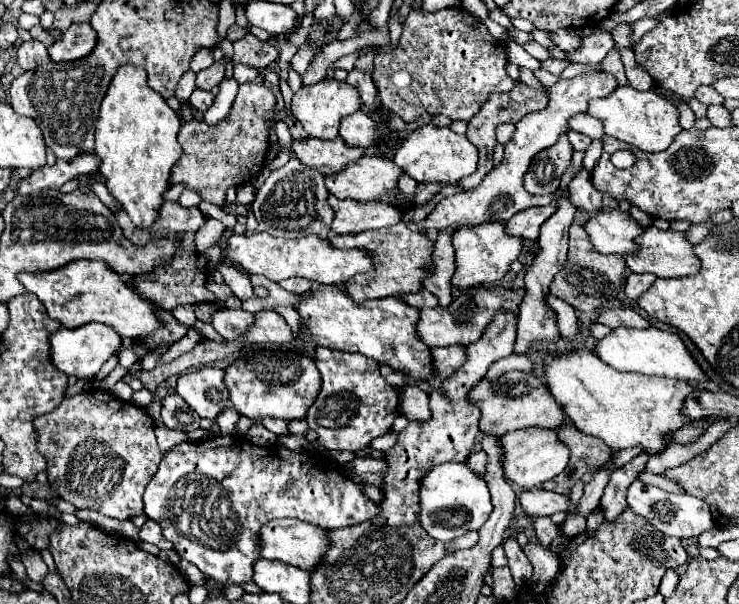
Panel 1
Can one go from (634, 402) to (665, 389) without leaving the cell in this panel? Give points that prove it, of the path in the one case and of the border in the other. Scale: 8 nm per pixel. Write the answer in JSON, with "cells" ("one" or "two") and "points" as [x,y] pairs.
{"cells":"one","points":[[646,391]]}

